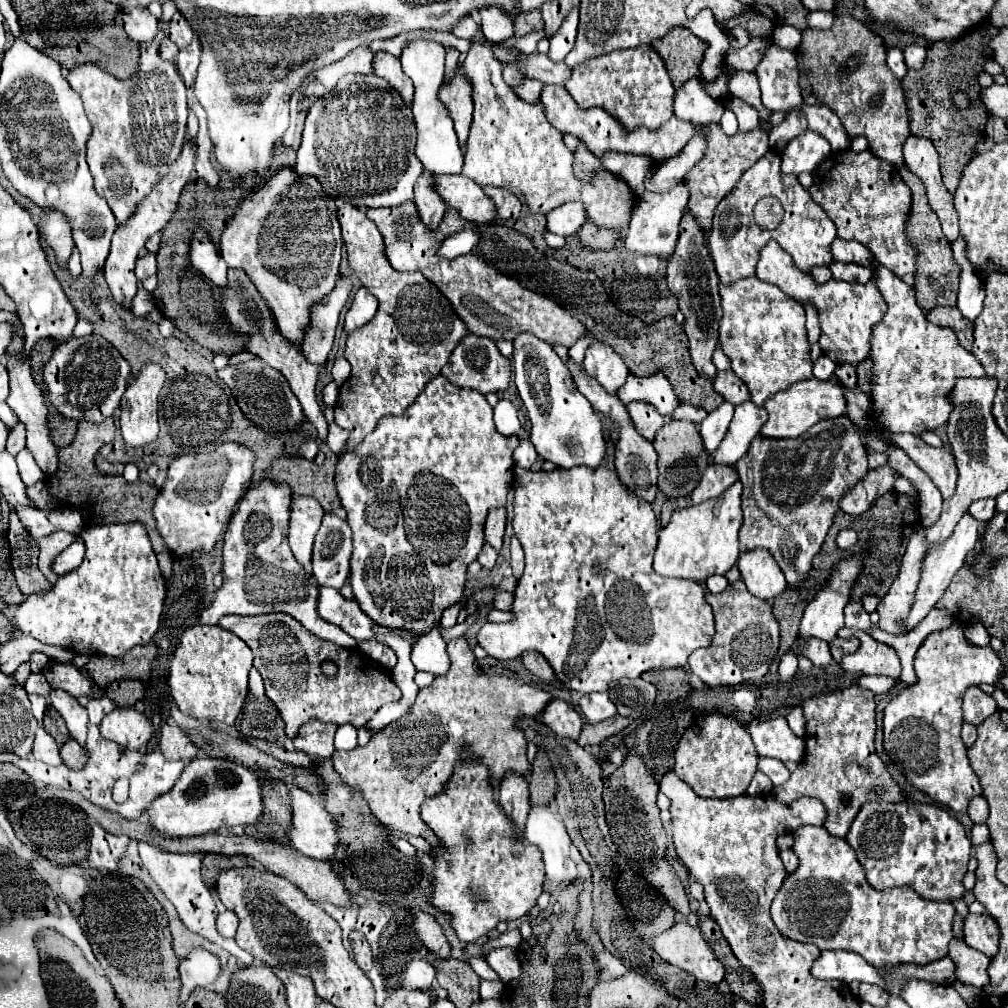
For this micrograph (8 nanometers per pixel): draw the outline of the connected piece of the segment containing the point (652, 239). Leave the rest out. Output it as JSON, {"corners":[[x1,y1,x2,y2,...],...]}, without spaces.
{"corners":[[685,182,677,184,675,188,671,188,669,192,663,192,663,194,645,192,635,204,631,226,629,226,629,232,625,238,625,248,631,254,657,254,661,258,671,256,671,250,675,250,675,242,679,236,681,212,685,210,687,202,689,202,689,188,685,186]]}

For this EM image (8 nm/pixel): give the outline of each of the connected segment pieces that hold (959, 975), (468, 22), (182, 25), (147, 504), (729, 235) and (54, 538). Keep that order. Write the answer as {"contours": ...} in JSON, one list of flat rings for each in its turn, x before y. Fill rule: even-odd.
{"contours":[[[953,938,949,942,949,954,955,964,955,978,963,984,983,988,987,984,987,966,989,958,981,952,975,952,963,938]],[[467,16,467,18,463,18,463,20,455,26,453,34,459,36,459,38,473,38,473,36,477,34,477,30,479,30,477,22,475,22,471,16]],[[177,12,177,14,173,16,173,20,171,20,169,38,171,38,171,42,175,42,179,48,185,48,185,46,191,42,191,38,193,38,191,26,187,24,187,20,185,20,179,12]],[[107,418,101,424,81,420,77,424,73,442,59,450,59,470,47,478,47,482,51,486,51,496,53,496,53,500,67,502,71,508,77,508,79,514,83,516,83,528,117,524,117,522,143,522,147,526,151,544,157,552,161,574,167,580,167,584,171,584,173,582,173,554,165,546,165,542,155,526,155,518,153,518,153,504,155,504,155,498,159,496,159,488,155,488,153,484,141,482,141,480,125,482,123,476,119,476,119,478,103,476,95,466,95,454,99,452,99,448,103,444,113,440,113,434,115,434,113,418]],[[767,152,741,176,737,186,715,208,709,250,715,262,715,270,725,286,755,276,759,252,769,240,775,240,793,258,795,266,799,266,801,272,811,272,811,268,815,266,829,266,833,262,831,244,837,238,833,220,823,212,819,204,811,200,809,192,799,184,797,176,781,176,779,162,779,152],[763,196,779,198,785,208,783,222,775,230,763,230,753,220,753,206]],[[59,532,59,534,51,534,47,538,39,540,39,570,43,572,43,576,55,584,57,582,57,574,53,572,53,560,75,540,73,534,67,532]]]}

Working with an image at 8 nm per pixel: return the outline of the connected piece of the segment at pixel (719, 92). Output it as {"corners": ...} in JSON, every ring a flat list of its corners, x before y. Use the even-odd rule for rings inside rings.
{"corners":[[723,64,719,76,717,76,713,82,707,82,703,76,699,76,699,84,703,86,703,90,705,90,711,98,715,98,715,100,719,100,719,102,729,102,729,100,731,100,731,92,729,92,729,88,727,88,727,82,729,82,731,72,735,72,735,68,729,66,729,64]]}

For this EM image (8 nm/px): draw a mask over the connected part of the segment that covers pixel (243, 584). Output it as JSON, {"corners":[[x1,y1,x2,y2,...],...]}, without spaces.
{"corners":[[261,482,251,488,237,504,225,532,223,544,223,586,213,604,201,611,201,624,217,624,227,614,257,616,267,612,287,612,295,616,315,636,337,646,355,648,357,642,345,630,323,622,315,610,317,586,299,562,295,562,287,544,287,518,291,510,291,492,285,484]]}

